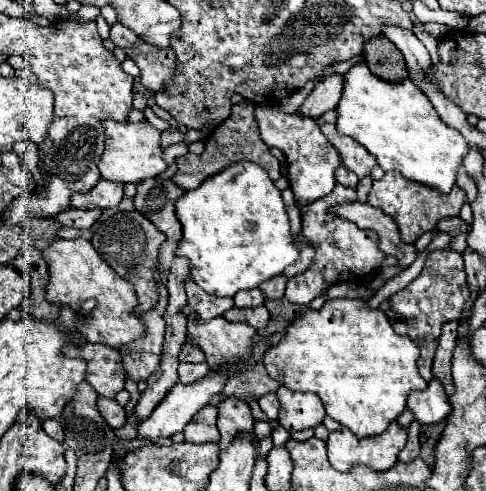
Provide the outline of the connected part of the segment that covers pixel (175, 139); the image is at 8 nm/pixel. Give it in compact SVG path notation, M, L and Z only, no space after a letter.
M169 127L167 131L163 131L163 135L161 135L161 147L167 147L167 145L179 143L179 141L183 141L183 133L179 133L173 127Z

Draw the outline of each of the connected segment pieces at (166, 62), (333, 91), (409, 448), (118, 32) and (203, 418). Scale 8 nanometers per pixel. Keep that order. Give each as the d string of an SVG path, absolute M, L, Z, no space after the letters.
M139 43L133 51L131 59L141 69L141 83L151 91L163 91L167 83L171 83L175 75L175 53L173 51L159 51L147 43Z
M331 73L327 77L323 77L315 89L311 91L311 95L305 99L305 103L301 105L301 115L307 117L321 117L325 111L335 109L339 99L343 95L343 75L339 73Z
M411 423L409 429L407 429L407 435L409 435L407 445L399 453L399 461L403 461L403 463L409 463L409 461L419 457L419 425Z
M115 23L115 25L111 25L111 41L113 41L117 47L121 47L121 49L131 51L133 47L137 47L139 37L137 37L129 27L125 27L125 25L121 25L121 23Z
M205 405L199 413L191 417L191 421L185 425L185 441L189 443L207 443L219 441L219 431L217 431L217 407L215 405Z

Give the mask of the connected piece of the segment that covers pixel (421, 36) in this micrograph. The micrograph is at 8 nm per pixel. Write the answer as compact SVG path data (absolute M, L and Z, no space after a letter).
M414 25L412 29L413 33L415 33L416 37L425 45L427 48L429 55L431 57L432 65L437 65L439 63L439 55L438 55L438 41L431 35L427 35L423 33L418 25Z

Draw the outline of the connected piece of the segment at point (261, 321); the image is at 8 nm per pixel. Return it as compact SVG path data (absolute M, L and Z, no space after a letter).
M263 305L251 307L251 309L243 309L243 317L245 317L245 323L251 325L253 329L263 329L271 319L269 311Z

